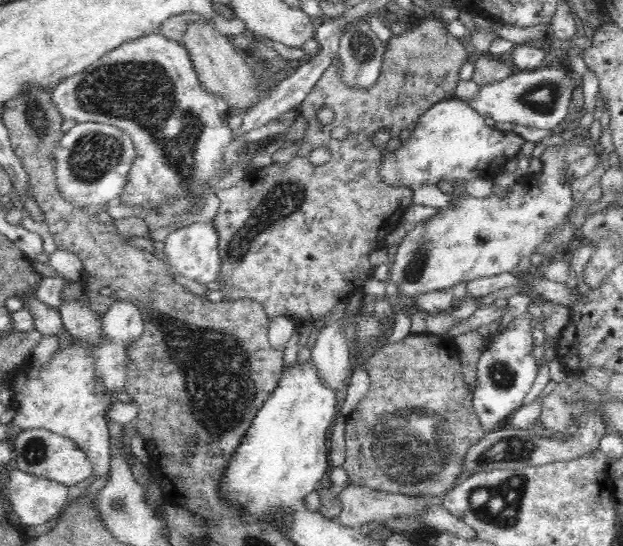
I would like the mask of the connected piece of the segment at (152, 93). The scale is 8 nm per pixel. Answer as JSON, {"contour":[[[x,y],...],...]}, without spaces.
{"contour":[[[162,33],[151,35],[146,35],[140,37],[139,39],[124,43],[121,47],[114,49],[112,52],[106,53],[106,56],[100,57],[96,64],[90,65],[87,69],[72,75],[72,77],[65,78],[62,83],[53,90],[52,98],[54,101],[54,106],[58,108],[62,117],[68,117],[68,119],[74,119],[74,121],[79,121],[84,123],[84,121],[97,121],[98,123],[106,123],[108,125],[115,125],[119,127],[122,131],[128,133],[130,138],[132,138],[132,143],[134,144],[134,149],[136,152],[136,158],[134,159],[130,173],[126,177],[126,185],[122,189],[122,193],[118,195],[116,203],[120,206],[136,206],[144,212],[149,212],[150,210],[155,210],[160,206],[163,206],[170,198],[186,198],[192,208],[194,208],[194,213],[197,210],[202,210],[206,201],[206,197],[217,191],[217,182],[222,179],[221,175],[223,173],[229,173],[230,166],[226,164],[226,152],[225,149],[227,145],[232,141],[231,129],[227,125],[224,125],[224,115],[216,110],[216,98],[214,95],[206,92],[203,86],[200,84],[198,74],[194,70],[194,65],[192,60],[190,60],[190,54],[188,50],[184,48],[184,43],[170,40],[166,38]]]}

